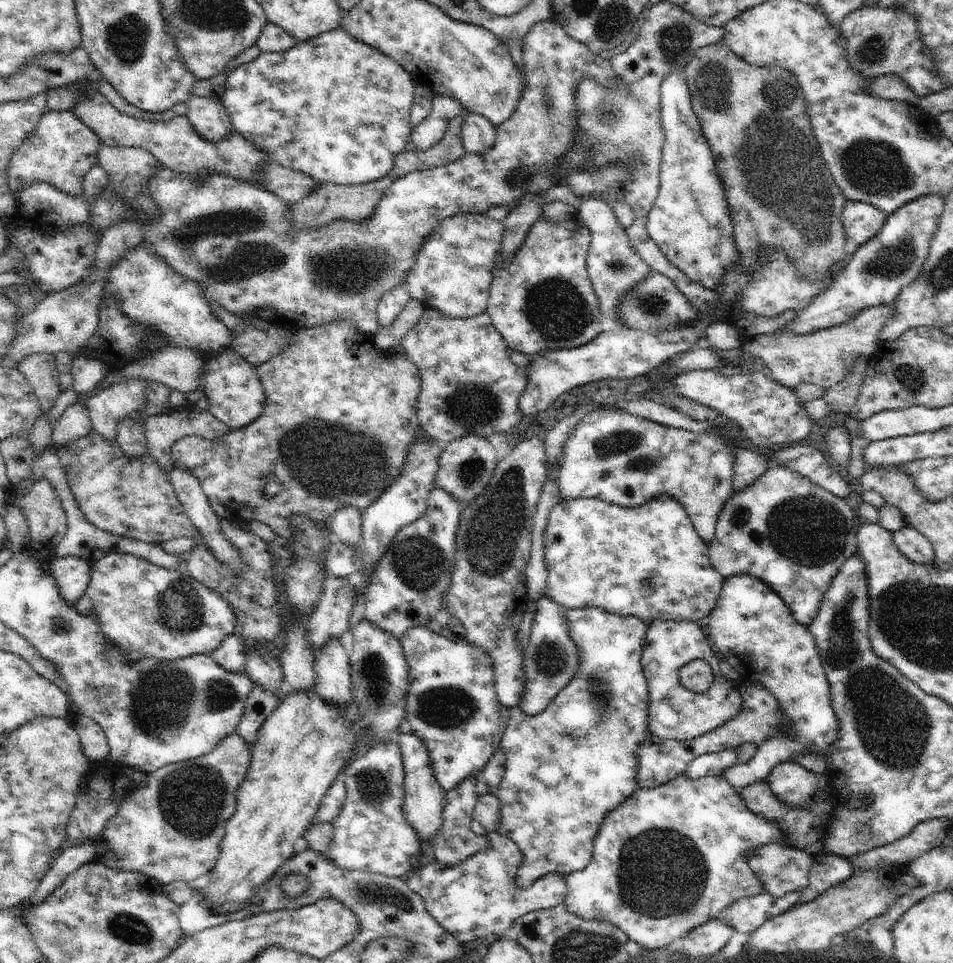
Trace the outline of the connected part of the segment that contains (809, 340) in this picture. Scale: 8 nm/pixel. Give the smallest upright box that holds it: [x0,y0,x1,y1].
[744,305,895,389]

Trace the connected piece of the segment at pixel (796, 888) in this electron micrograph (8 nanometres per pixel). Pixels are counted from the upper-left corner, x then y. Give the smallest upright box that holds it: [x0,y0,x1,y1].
[745,843,815,897]

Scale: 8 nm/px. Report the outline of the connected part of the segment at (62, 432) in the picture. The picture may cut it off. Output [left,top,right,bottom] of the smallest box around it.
[48,404,92,454]

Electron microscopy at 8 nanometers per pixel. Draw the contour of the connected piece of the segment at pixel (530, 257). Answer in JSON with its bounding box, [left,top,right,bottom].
[484,212,603,356]

